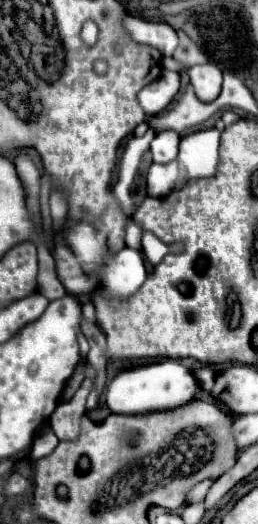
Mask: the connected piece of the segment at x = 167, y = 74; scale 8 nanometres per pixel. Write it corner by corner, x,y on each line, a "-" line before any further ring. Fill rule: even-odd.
164,69
156,81
148,83
138,93
138,99
140,99
140,105
146,111
146,115
154,117
172,103
172,99
176,97
178,91
180,91
180,75

